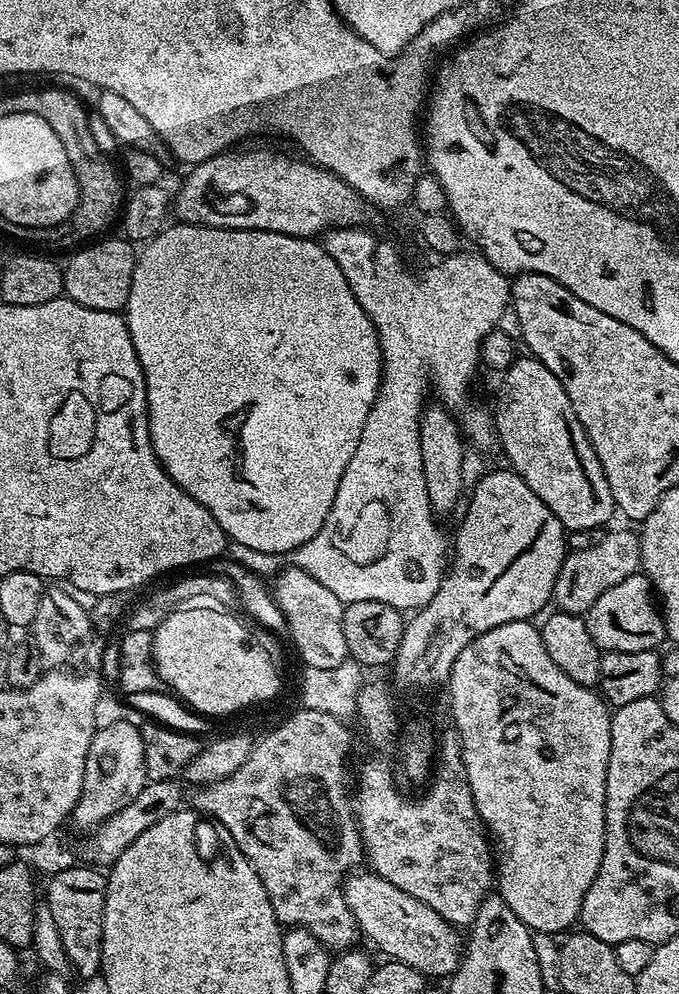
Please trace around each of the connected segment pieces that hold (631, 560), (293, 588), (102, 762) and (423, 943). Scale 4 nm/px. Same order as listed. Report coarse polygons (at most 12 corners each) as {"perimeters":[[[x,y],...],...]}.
{"perimeters":[[[635,531],[569,551],[552,600],[584,616],[640,567]],[[281,567],[270,591],[303,663],[349,659],[345,604],[306,570]],[[128,720],[92,733],[71,823],[91,830],[144,789]],[[368,870],[342,887],[388,960],[448,978],[457,925]]]}

